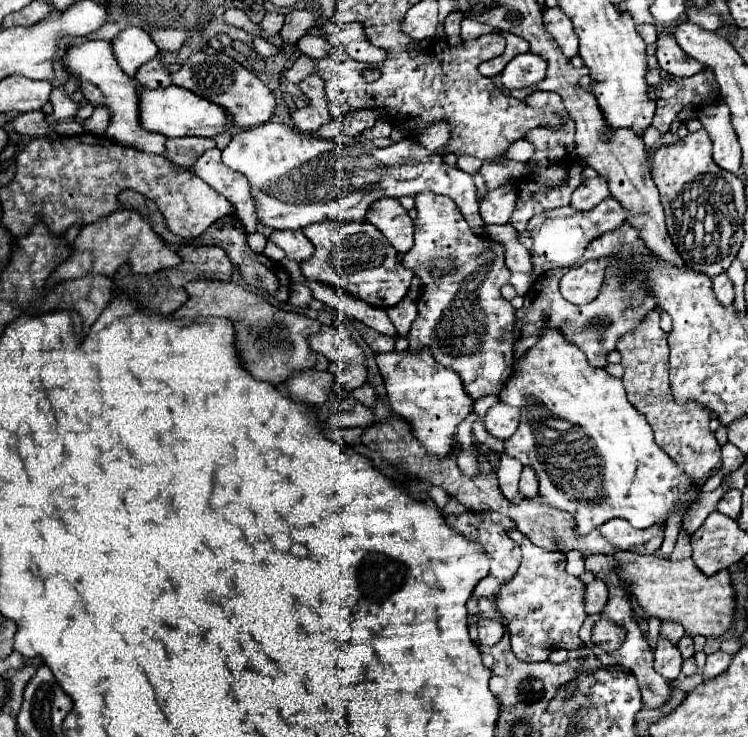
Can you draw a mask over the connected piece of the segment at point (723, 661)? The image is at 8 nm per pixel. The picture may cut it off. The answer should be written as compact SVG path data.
M720 650L714 652L714 654L710 654L708 660L706 660L706 666L704 666L704 670L702 670L704 678L706 678L706 680L712 680L712 678L716 678L718 674L722 674L722 672L728 668L730 660L732 660L732 656L726 654L726 652L720 652Z

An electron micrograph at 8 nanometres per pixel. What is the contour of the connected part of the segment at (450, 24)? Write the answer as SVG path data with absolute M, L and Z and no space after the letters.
M450 12L444 26L446 26L446 34L448 34L448 44L454 48L456 44L460 44L460 20L462 20L462 14L460 12Z

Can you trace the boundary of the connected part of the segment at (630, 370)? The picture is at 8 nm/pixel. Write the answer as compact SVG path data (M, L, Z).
M658 310L650 312L646 320L634 330L626 332L622 340L618 340L616 350L622 354L624 376L622 384L628 392L628 400L632 406L646 416L652 426L654 440L658 446L666 450L666 454L676 462L678 468L684 470L686 478L698 482L708 478L720 460L720 446L710 430L710 412L702 404L684 402L676 404L676 398L670 390L668 382L668 342L666 332L660 328L660 314Z

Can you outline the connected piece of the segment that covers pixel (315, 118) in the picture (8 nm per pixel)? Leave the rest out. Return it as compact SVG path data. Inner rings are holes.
M310 74L298 86L307 98L307 105L297 109L292 114L298 130L300 132L310 132L310 130L318 130L326 122L332 122L334 116L332 116L330 106L328 106L324 80L318 74Z

